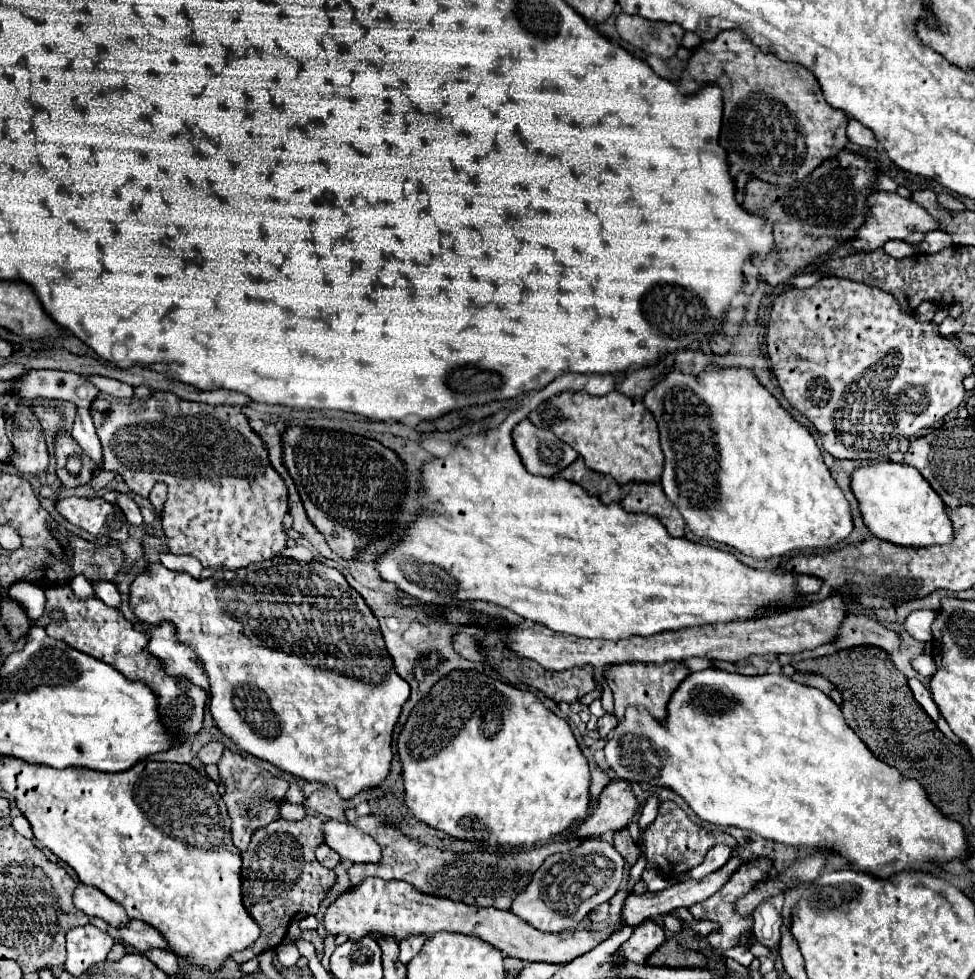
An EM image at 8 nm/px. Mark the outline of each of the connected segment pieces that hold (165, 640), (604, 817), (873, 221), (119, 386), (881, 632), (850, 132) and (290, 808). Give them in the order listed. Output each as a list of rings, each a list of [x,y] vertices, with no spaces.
[[[159,622],[159,624],[135,624],[137,630],[143,630],[151,634],[149,640],[149,652],[155,654],[161,662],[167,674],[171,676],[185,676],[193,684],[205,690],[207,698],[211,696],[209,692],[209,680],[203,670],[203,664],[197,656],[197,652],[177,640],[177,628],[171,622]]]
[[[609,782],[609,786],[603,788],[603,794],[599,796],[591,816],[585,818],[573,834],[579,838],[593,838],[607,830],[621,830],[631,824],[637,806],[635,794],[627,782]]]
[[[875,192],[867,198],[867,206],[869,212],[865,216],[865,222],[859,230],[855,230],[855,236],[849,240],[851,248],[857,252],[873,252],[877,248],[883,248],[885,242],[889,240],[905,240],[907,234],[915,232],[929,232],[929,230],[937,230],[939,224],[929,216],[929,212],[925,208],[921,208],[919,204],[915,204],[913,200],[901,198],[895,192]]]
[[[89,376],[89,380],[103,392],[109,394],[113,398],[133,398],[133,386],[113,380],[113,378],[105,378],[105,376]]]
[[[847,612],[847,618],[843,618],[843,624],[835,632],[835,648],[843,650],[861,644],[879,646],[887,652],[893,652],[899,648],[899,636],[873,618]]]
[[[849,120],[849,126],[847,126],[847,136],[853,144],[857,146],[863,146],[863,148],[871,148],[871,150],[877,150],[879,144],[875,140],[875,136],[869,132],[869,128],[865,128],[861,122],[857,120]]]
[[[283,802],[281,806],[281,818],[287,818],[287,820],[301,820],[307,816],[307,808],[303,804],[289,804],[289,802]]]

